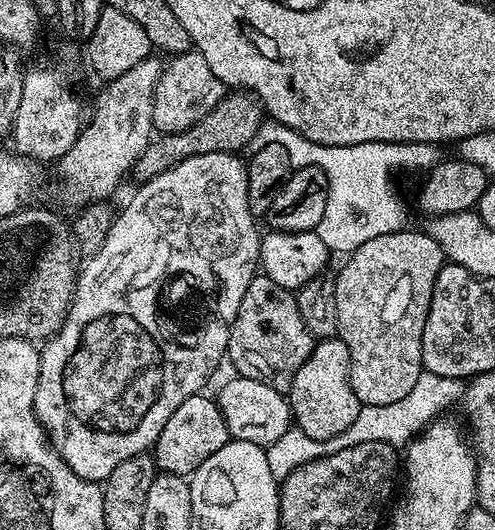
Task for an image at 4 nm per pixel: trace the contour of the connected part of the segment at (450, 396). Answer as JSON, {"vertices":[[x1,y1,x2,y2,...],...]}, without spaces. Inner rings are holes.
{"vertices":[[424,370,420,378,416,378,416,386,412,386,411,392,404,394,400,402,388,402,388,406,361,405,356,414,356,422,352,422,352,426,348,426,344,434,336,434,336,438,313,440,308,438,308,434,304,434,304,430,296,426,290,427,284,434,280,434,280,438,276,438,276,442,265,448,268,467,272,469,274,477,281,482,288,478,288,474,292,474,292,470,318,460,321,456,336,454,336,450,356,446,360,442,384,442,391,444,396,450,405,449,406,445,441,413,438,412,441,408,446,408,452,403,456,404,461,399,463,391,462,380,437,376]]}

